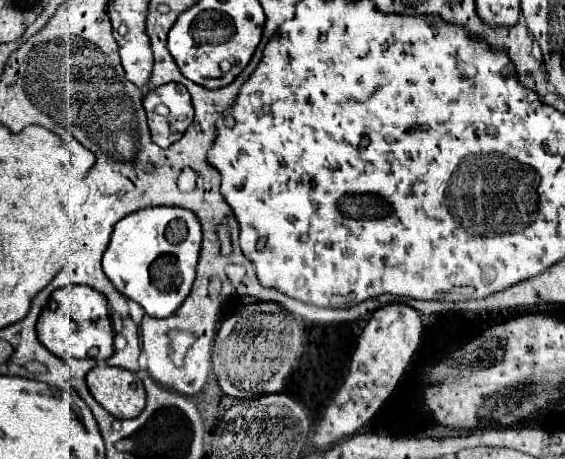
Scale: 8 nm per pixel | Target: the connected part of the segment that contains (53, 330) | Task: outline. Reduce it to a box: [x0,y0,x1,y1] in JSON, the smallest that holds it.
[36,285,114,361]

